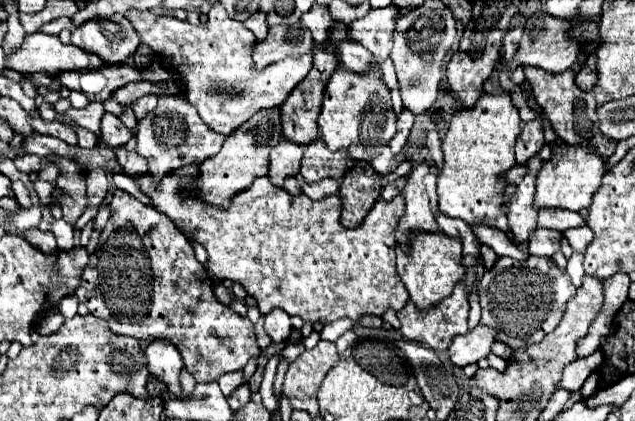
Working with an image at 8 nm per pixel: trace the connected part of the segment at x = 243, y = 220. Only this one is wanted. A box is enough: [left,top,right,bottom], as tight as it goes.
[131,163,409,323]

